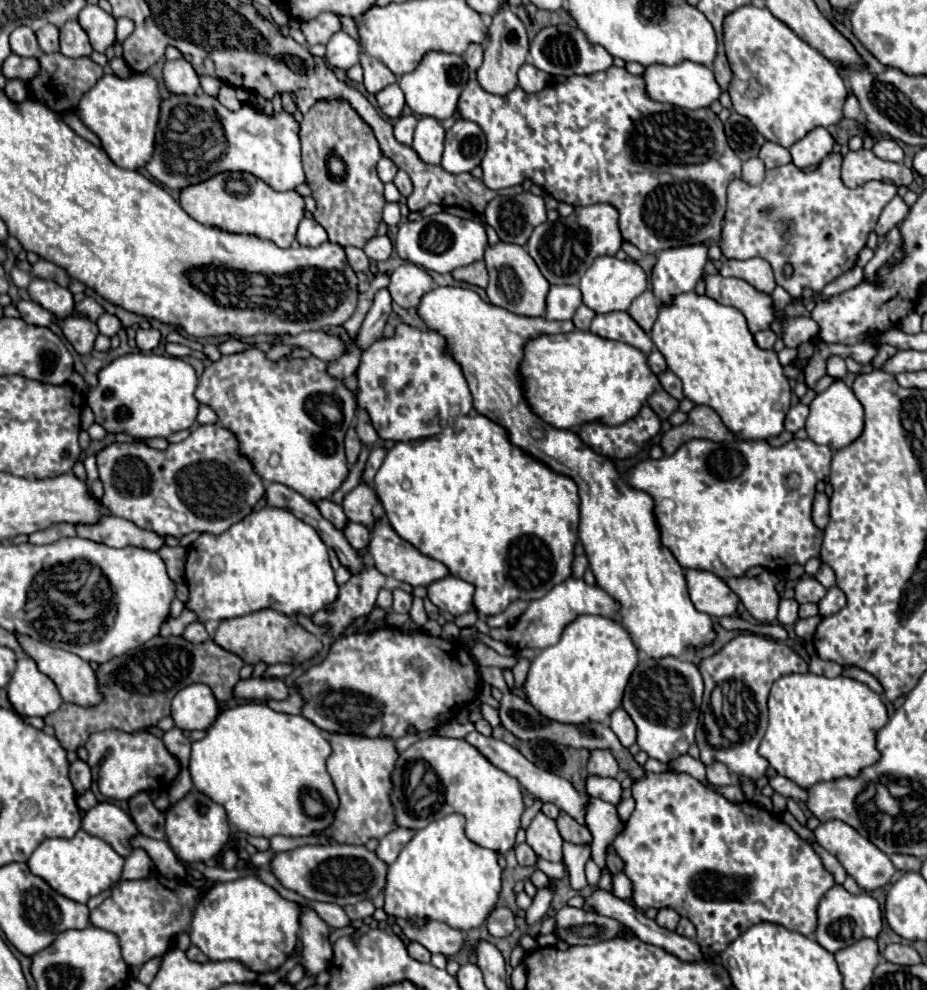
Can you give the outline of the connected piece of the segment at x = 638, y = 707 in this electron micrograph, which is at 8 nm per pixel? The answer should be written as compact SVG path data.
M642 658L624 690L622 708L630 714L638 730L638 746L658 762L670 762L688 752L702 704L702 676L698 668L682 658Z

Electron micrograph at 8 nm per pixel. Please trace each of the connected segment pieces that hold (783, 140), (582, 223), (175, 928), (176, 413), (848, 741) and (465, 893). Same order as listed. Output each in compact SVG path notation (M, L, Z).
M748 4L730 12L730 16L726 16L724 20L724 48L734 74L728 88L732 106L738 114L746 116L754 124L754 128L758 128L758 132L766 136L768 142L782 144L782 148L790 148L792 144L802 140L806 132L818 126L826 128L842 118L842 106L850 90L838 74L838 68L816 48L798 38L768 8L756 8Z
M594 204L586 208L576 208L572 216L560 218L558 222L544 222L534 228L526 252L532 256L542 276L550 284L578 284L586 268L596 260L596 256L616 256L622 246L622 236L618 230L618 212L610 204Z
M158 874L146 880L120 882L114 886L112 896L92 910L90 922L120 938L122 956L128 966L142 966L152 956L166 954L176 934L190 928L192 912L198 904L198 892L198 888L192 888L182 880L170 880Z
M136 352L120 356L100 370L98 386L88 394L88 406L92 408L96 422L108 432L126 432L140 438L168 438L196 422L200 406L194 396L196 386L196 370L182 358Z
M788 674L774 682L768 698L770 724L760 744L760 756L764 756L770 766L784 778L796 782L800 788L812 788L814 784L826 780L840 780L846 776L858 776L862 768L878 762L878 748L874 744L874 732L882 728L888 720L888 710L882 698L872 692L866 684L852 678L826 678L816 674Z
M450 814L418 830L396 862L388 866L384 912L414 924L416 928L422 928L426 920L438 920L468 932L484 924L496 906L500 878L502 868L498 866L496 852L470 842L464 836L464 816Z

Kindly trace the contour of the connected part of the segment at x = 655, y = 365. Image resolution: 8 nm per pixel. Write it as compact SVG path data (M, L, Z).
M652 352L652 354L648 356L648 364L650 364L650 368L652 368L654 374L664 372L664 370L668 368L668 366L666 366L666 360L664 360L664 356L662 356L660 352Z

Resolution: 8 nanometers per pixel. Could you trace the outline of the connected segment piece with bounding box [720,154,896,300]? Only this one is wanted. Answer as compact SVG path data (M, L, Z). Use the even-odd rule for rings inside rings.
M840 154L826 156L820 166L812 172L802 172L794 164L778 166L766 170L766 178L762 184L748 184L742 178L734 180L728 186L728 210L722 226L722 254L726 258L764 258L770 262L776 282L794 298L800 300L804 288L812 288L814 292L822 292L826 284L848 272L856 266L860 250L866 246L868 236L874 232L878 216L882 208L896 196L896 186L892 182L866 182L864 186L852 190L842 184L840 178ZM790 262L792 276L784 276L784 266Z

